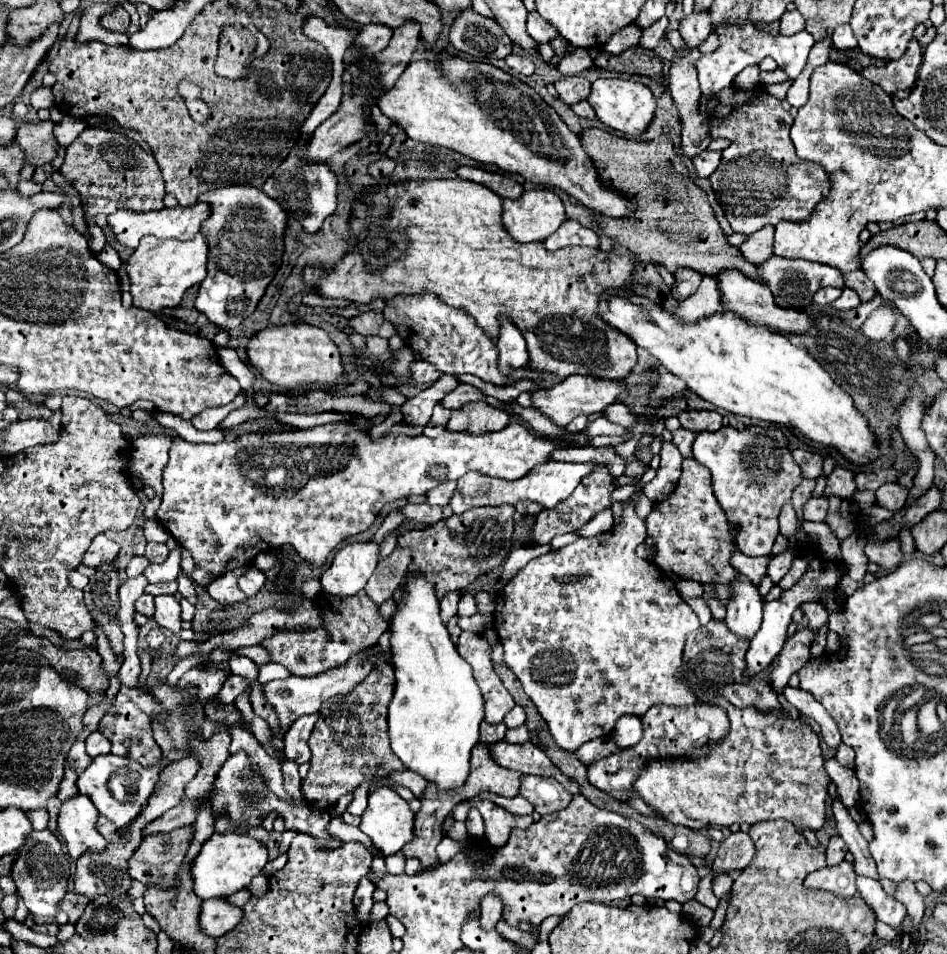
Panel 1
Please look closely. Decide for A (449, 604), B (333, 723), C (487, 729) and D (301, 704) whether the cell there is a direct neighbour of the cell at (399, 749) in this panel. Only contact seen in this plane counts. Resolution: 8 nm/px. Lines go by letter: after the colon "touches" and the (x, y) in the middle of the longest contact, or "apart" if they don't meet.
A: touches (440, 614)
B: touches (387, 720)
C: touches (479, 732)
D: touches (390, 655)

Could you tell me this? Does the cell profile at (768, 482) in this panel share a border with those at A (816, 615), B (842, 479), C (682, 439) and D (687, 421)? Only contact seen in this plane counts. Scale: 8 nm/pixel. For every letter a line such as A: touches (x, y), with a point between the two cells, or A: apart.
A: apart
B: apart
C: touches (691, 446)
D: touches (710, 431)

